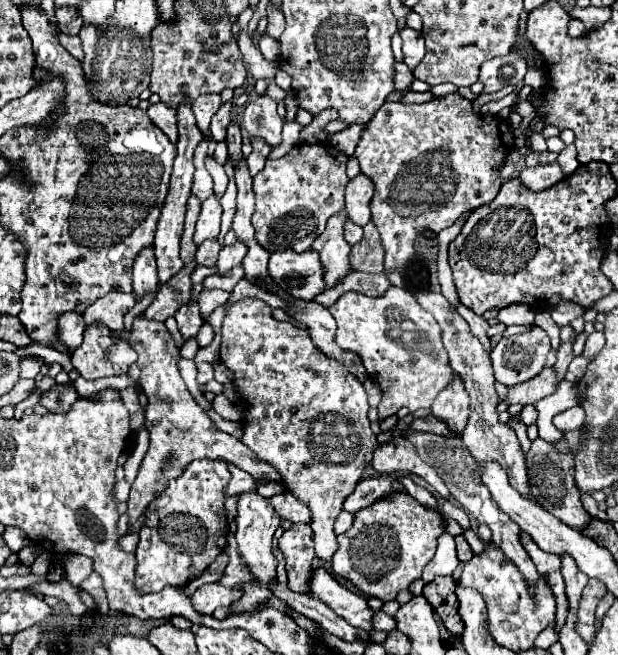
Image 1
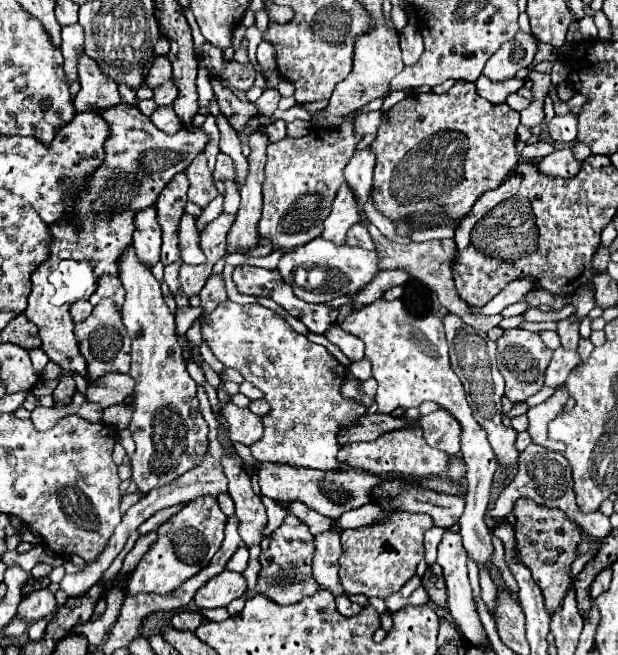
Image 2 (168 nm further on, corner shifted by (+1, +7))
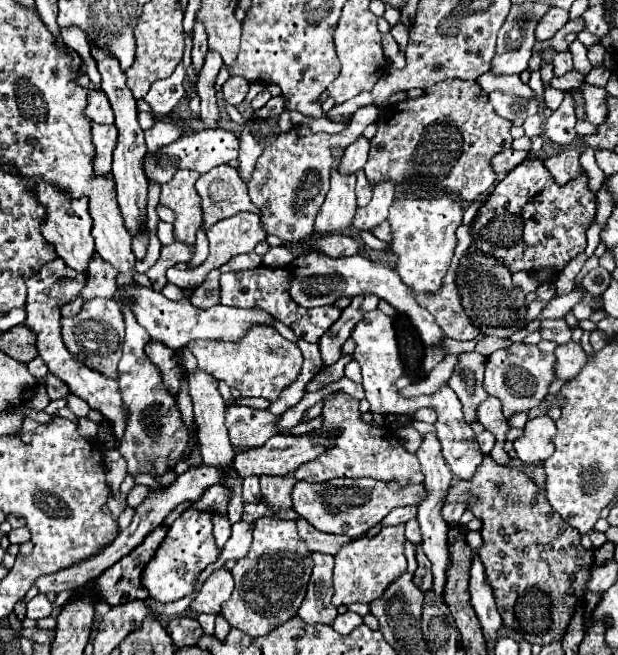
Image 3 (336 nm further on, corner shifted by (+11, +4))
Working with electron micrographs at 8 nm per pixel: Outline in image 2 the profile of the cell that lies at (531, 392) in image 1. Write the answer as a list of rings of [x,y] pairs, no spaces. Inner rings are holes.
[[[558,347],[554,351],[554,357],[546,369],[546,387],[560,387],[568,379],[570,371],[580,365],[580,357],[576,351],[568,351],[564,347]]]

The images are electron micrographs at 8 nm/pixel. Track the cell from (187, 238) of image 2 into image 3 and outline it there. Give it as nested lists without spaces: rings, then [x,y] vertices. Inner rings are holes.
[[[158,222],[158,238],[162,244],[172,244],[176,238],[174,238],[174,224],[168,224],[168,222]]]

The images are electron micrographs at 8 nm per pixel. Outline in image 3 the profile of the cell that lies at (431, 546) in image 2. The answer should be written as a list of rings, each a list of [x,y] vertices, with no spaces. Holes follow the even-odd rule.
[[[416,518],[410,520],[410,522],[406,522],[406,538],[414,546],[420,546],[422,544],[422,532],[420,532],[420,526],[418,526]]]

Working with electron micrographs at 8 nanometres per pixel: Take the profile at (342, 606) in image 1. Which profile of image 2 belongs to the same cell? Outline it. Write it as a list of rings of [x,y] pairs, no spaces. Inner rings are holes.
[[[342,595],[342,597],[336,599],[336,607],[338,607],[338,611],[340,611],[344,617],[354,617],[354,615],[358,615],[358,613],[362,611],[362,607],[356,605],[356,603],[352,603],[346,595]]]

